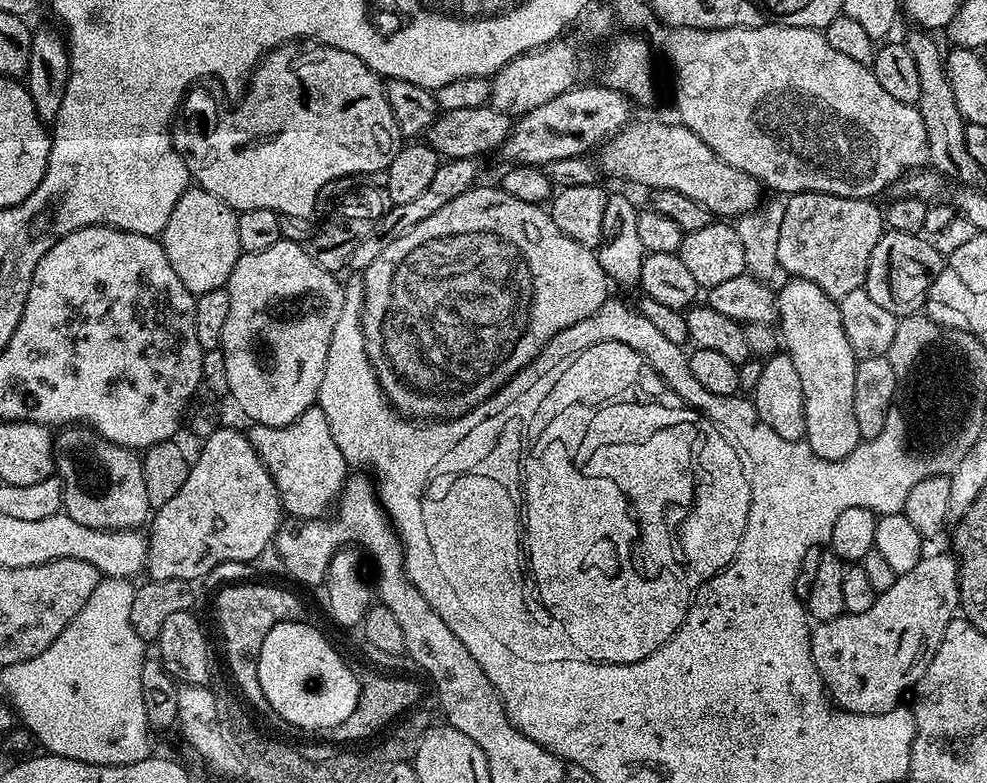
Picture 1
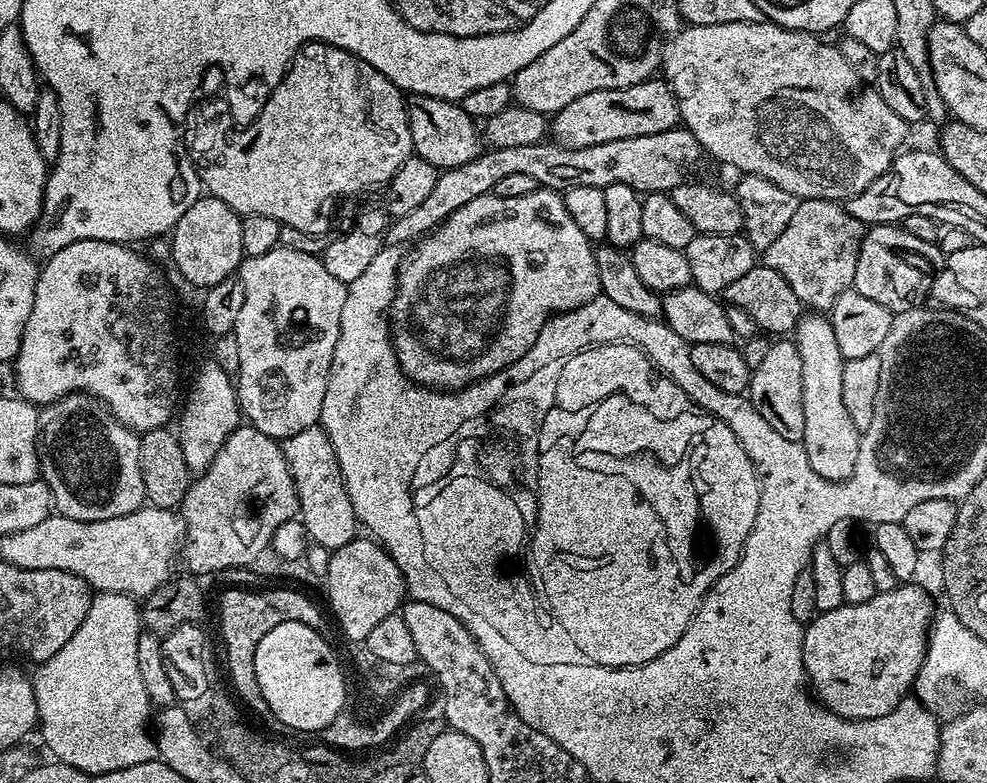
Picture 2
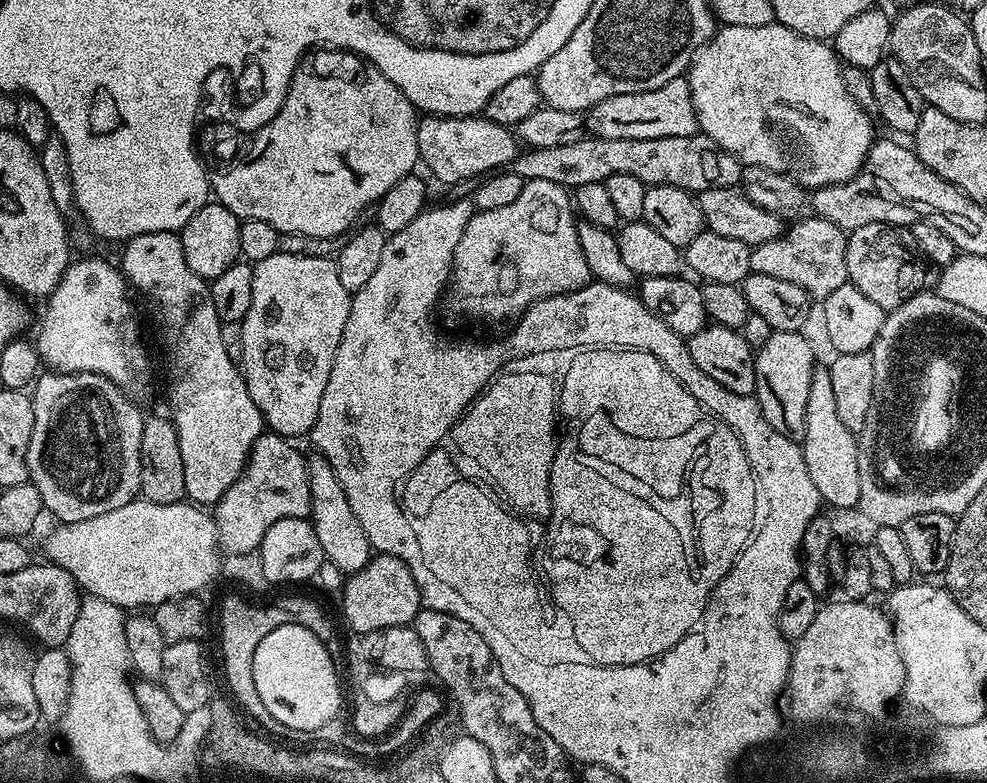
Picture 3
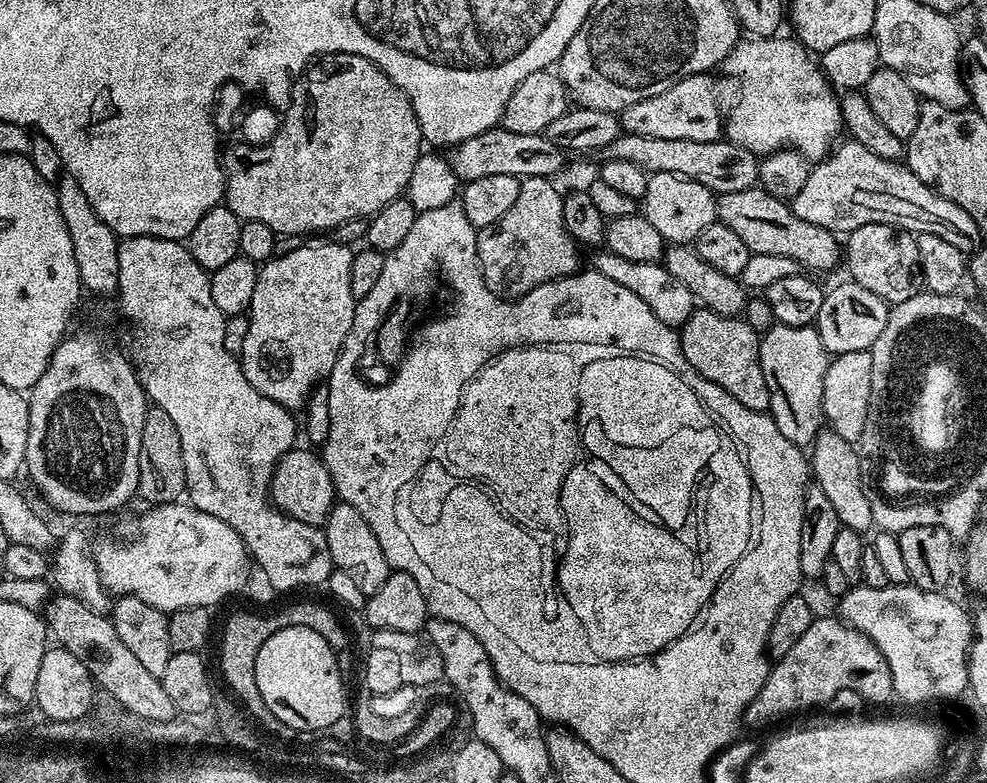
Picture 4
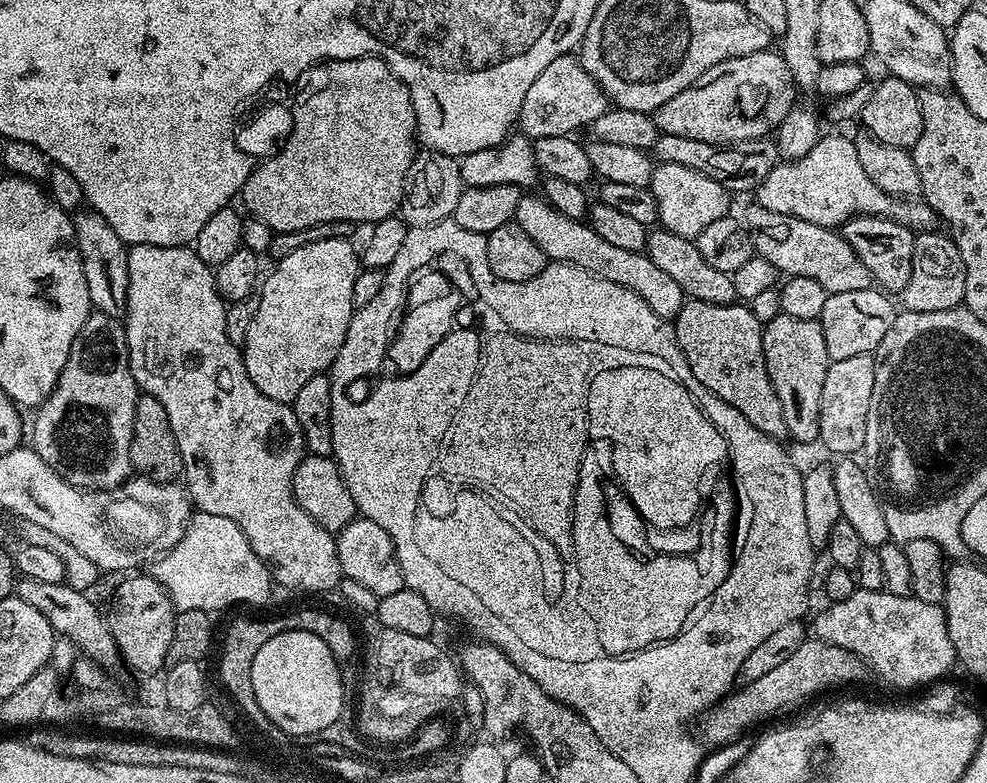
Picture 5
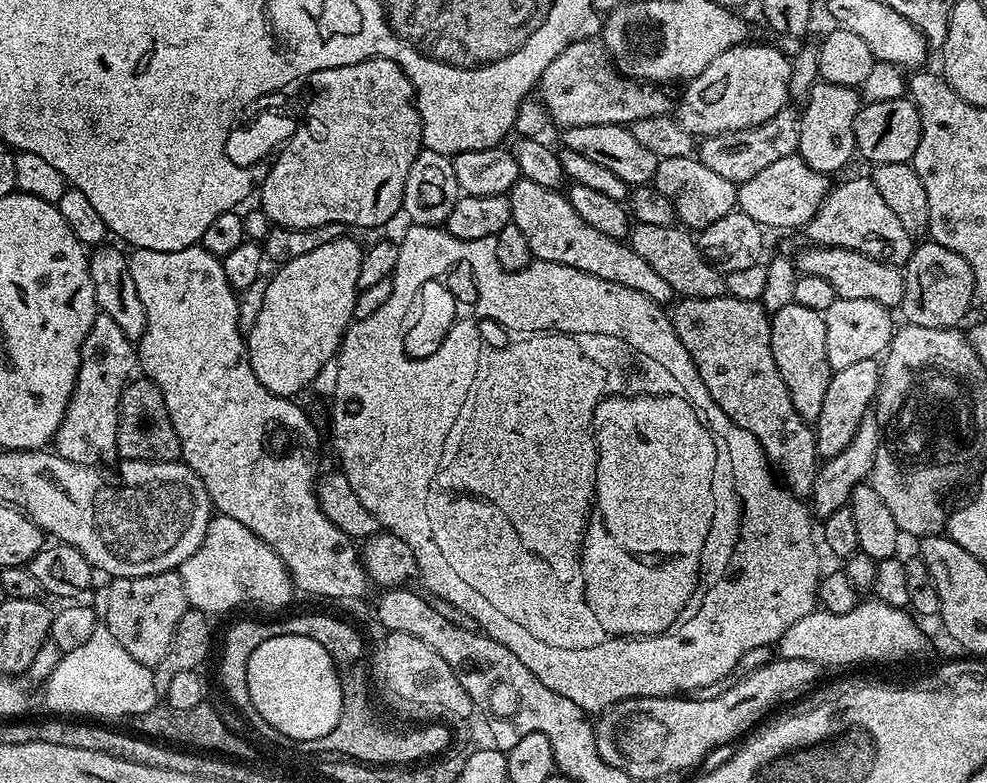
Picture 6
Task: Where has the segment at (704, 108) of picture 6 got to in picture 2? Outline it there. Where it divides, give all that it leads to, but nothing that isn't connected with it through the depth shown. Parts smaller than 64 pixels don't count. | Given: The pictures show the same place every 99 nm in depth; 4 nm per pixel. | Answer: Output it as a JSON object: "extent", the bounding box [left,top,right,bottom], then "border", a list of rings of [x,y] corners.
{"extent":[550,78,681,148],"border":[[[651,78],[645,80],[644,83],[626,86],[625,88],[615,88],[614,90],[594,90],[594,94],[582,94],[582,98],[574,98],[574,102],[569,102],[567,106],[562,106],[560,112],[555,113],[550,120],[550,136],[555,143],[560,144],[562,147],[578,148],[588,146],[598,146],[604,142],[614,142],[616,139],[622,138],[642,138],[646,134],[658,134],[665,132],[671,128],[677,127],[681,123],[680,108],[676,104],[676,96],[672,93],[670,85],[660,78]]]}

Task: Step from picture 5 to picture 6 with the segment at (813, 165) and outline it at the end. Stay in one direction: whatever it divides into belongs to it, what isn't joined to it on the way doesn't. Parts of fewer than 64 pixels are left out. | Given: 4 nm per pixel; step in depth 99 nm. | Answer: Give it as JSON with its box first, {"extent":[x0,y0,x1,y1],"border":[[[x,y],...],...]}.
{"extent":[736,156,830,228],"border":[[[787,156],[778,158],[766,166],[759,174],[754,174],[736,190],[736,202],[739,211],[744,212],[754,222],[758,222],[761,228],[800,228],[812,223],[814,214],[820,208],[820,203],[828,197],[830,187],[829,177],[822,172],[815,172],[801,156]]]}

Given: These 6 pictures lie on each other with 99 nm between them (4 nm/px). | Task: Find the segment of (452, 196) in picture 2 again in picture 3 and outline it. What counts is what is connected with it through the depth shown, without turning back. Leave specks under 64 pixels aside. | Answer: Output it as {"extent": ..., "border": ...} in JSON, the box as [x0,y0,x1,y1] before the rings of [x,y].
{"extent":[510,134,742,194],"border":[[[697,134],[678,138],[602,139],[588,136],[565,146],[529,149],[517,155],[510,170],[525,181],[552,181],[570,190],[591,182],[604,183],[614,174],[634,174],[645,186],[669,184],[699,194],[706,190],[735,188],[742,180],[740,159],[722,150],[708,136]]]}

